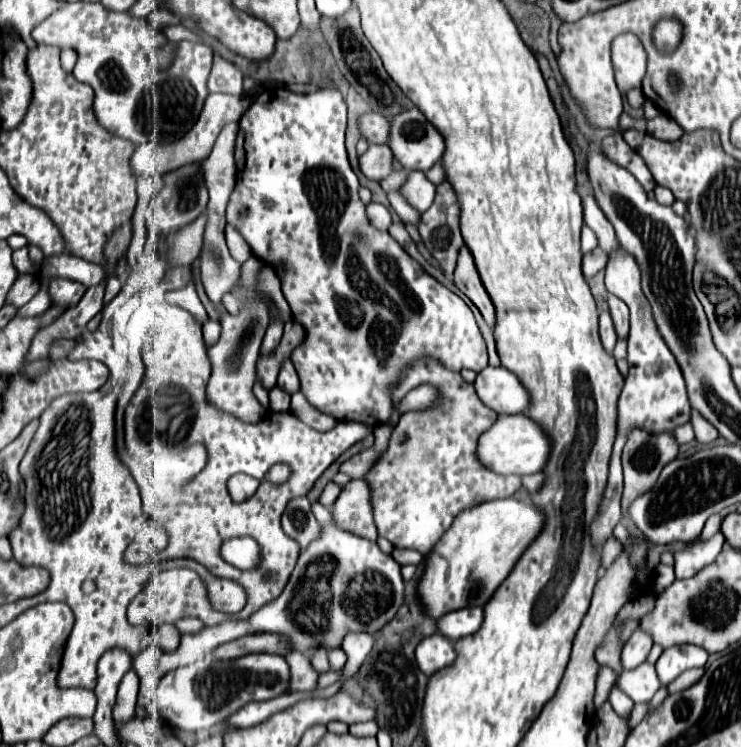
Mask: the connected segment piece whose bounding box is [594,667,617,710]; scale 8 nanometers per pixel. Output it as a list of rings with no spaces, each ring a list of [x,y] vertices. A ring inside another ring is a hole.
[[[603,667],[603,669],[601,669],[599,679],[597,679],[594,697],[594,707],[596,710],[598,710],[601,703],[607,699],[607,695],[609,695],[611,687],[615,685],[615,679],[617,679],[617,675],[615,675],[615,671],[613,671],[613,669],[609,669],[609,667]]]

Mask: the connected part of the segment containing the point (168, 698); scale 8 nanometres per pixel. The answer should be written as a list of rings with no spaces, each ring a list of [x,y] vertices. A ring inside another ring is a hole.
[[[253,653],[239,659],[213,659],[205,671],[199,665],[185,665],[165,673],[157,689],[157,705],[167,723],[183,731],[199,731],[227,721],[251,701],[267,701],[283,695],[287,691],[287,679],[289,665],[279,655]]]

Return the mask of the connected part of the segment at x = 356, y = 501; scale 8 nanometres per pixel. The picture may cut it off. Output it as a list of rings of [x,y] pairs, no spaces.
[[[363,479],[349,481],[341,495],[331,509],[333,523],[353,535],[361,535],[363,539],[377,541],[377,529],[373,523],[373,509],[371,509],[371,493]]]

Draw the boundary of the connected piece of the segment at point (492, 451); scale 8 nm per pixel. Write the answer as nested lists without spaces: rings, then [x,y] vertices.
[[[499,415],[483,437],[479,437],[479,463],[501,475],[531,475],[543,471],[551,453],[551,441],[543,429],[525,415]]]

